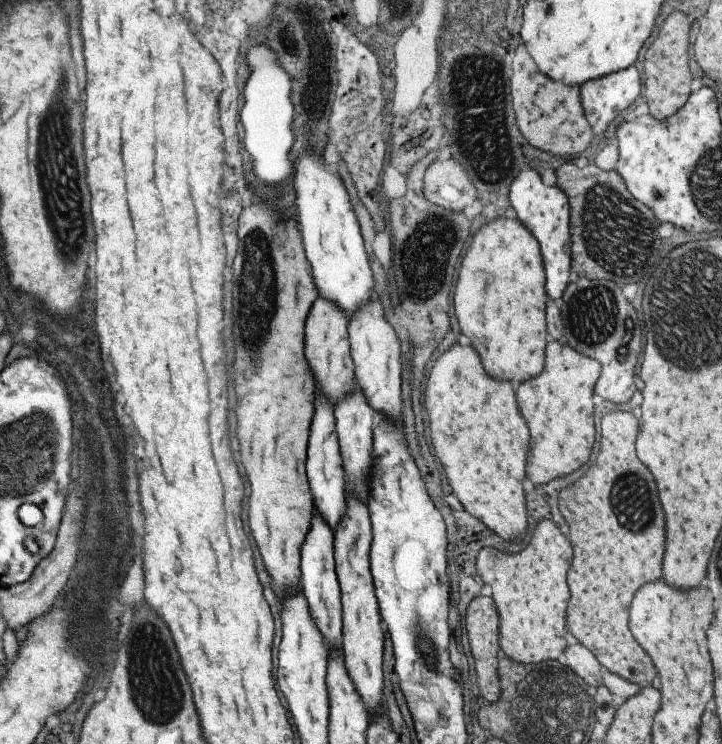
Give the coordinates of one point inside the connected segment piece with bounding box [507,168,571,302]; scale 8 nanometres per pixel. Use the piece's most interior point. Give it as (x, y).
(543, 210)

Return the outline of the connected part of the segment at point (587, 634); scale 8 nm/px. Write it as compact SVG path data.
M628 411L603 415L599 422L601 446L597 450L597 460L577 482L559 491L556 503L568 526L566 536L571 542L573 554L573 562L567 570L567 586L571 592L565 612L567 630L595 656L604 670L641 686L645 682L651 682L651 678L655 676L655 668L627 628L627 608L633 598L633 592L643 582L651 582L661 576L665 520L657 498L655 482L649 470L637 460L633 450L638 429L638 420Z

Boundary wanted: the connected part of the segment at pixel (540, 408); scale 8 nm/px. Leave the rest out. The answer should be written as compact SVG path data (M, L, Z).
M549 340L545 345L545 364L537 378L521 382L515 392L517 406L529 428L529 452L525 474L533 484L545 484L581 468L593 446L593 386L599 378L599 362L587 358L567 344Z

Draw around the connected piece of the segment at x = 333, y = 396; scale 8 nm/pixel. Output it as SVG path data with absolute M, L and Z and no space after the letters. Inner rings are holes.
M317 297L310 306L304 324L303 354L311 372L318 392L321 392L329 404L345 398L356 384L354 366L350 356L347 330L348 317L333 304Z

